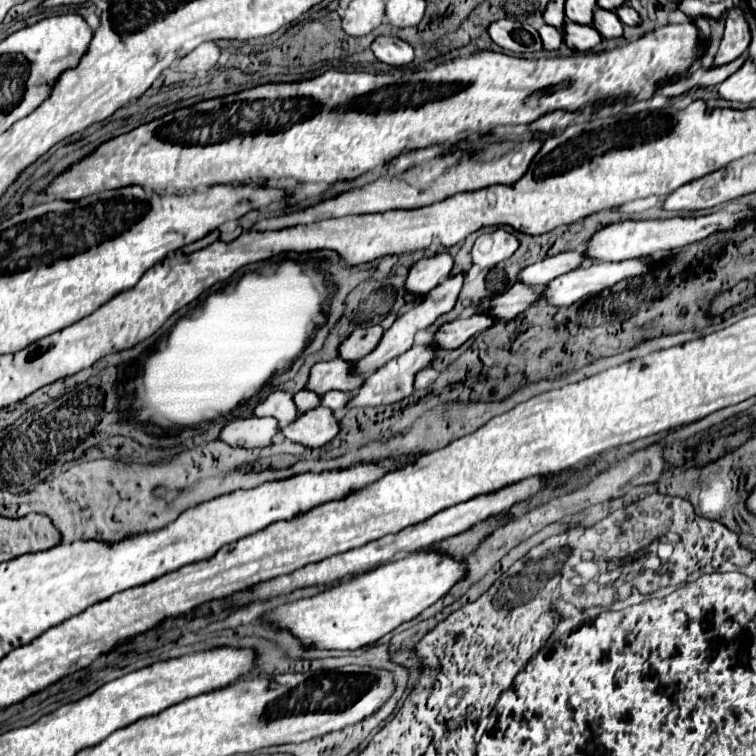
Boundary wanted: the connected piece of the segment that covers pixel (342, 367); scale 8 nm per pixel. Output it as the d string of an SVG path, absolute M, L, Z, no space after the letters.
M340 358L330 360L330 362L318 362L312 366L306 388L310 388L310 392L318 392L324 394L328 390L342 390L342 392L352 392L354 388L362 386L362 376L354 376L350 372L352 364L344 362Z

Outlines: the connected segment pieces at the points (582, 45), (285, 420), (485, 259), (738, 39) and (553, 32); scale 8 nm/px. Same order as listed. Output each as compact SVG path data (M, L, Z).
M564 24L564 42L572 50L590 50L594 48L602 36L592 26L580 26L580 24Z
M274 392L270 394L262 404L254 408L254 416L272 416L278 420L280 426L288 426L296 418L296 406L292 402L292 396L286 392Z
M496 228L494 232L482 234L474 248L472 248L472 260L480 268L492 268L498 262L510 258L518 250L520 242L518 238L506 230L506 228Z
M734 6L728 12L726 18L726 30L724 30L724 38L720 42L720 48L712 60L712 66L720 66L720 64L728 64L732 60L736 60L740 54L746 52L750 44L750 30L748 30L748 22L742 14L742 10L738 6Z
M544 24L538 32L540 32L540 38L542 38L542 48L544 50L556 50L560 46L560 42L562 42L562 32L560 30Z

